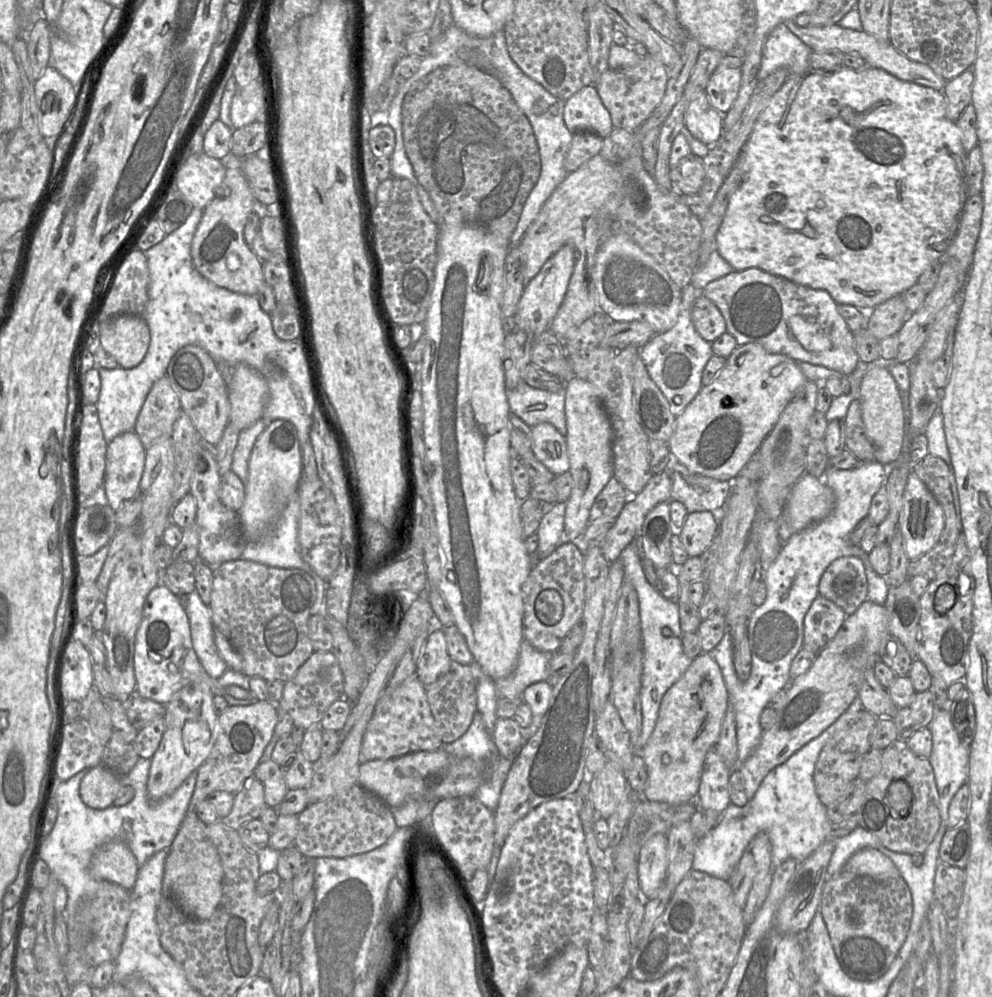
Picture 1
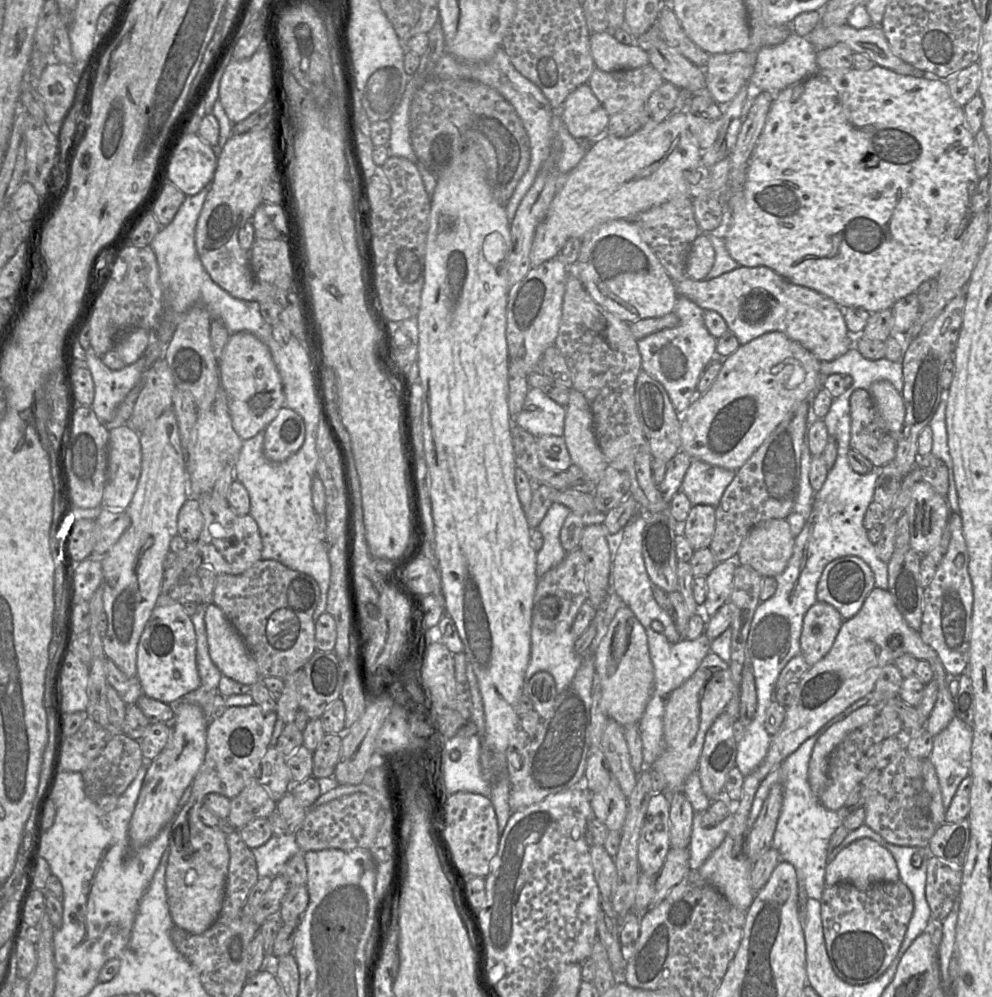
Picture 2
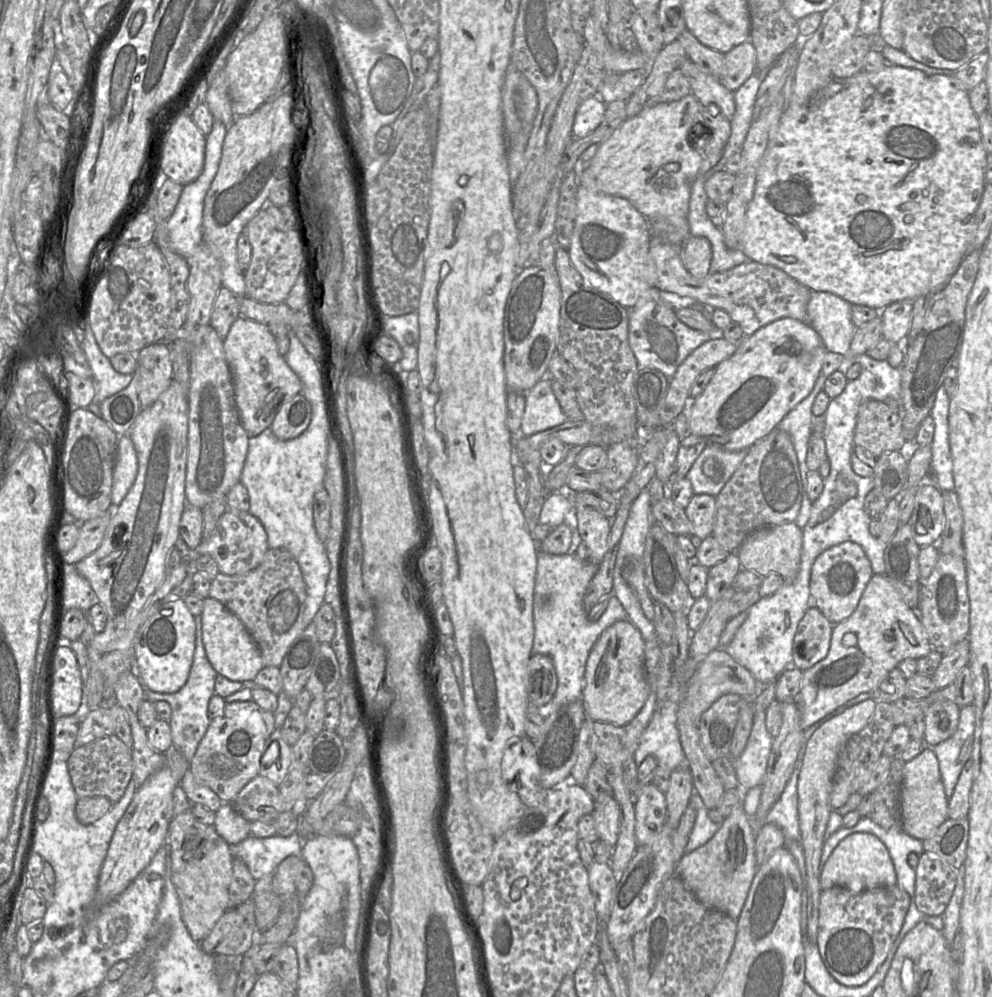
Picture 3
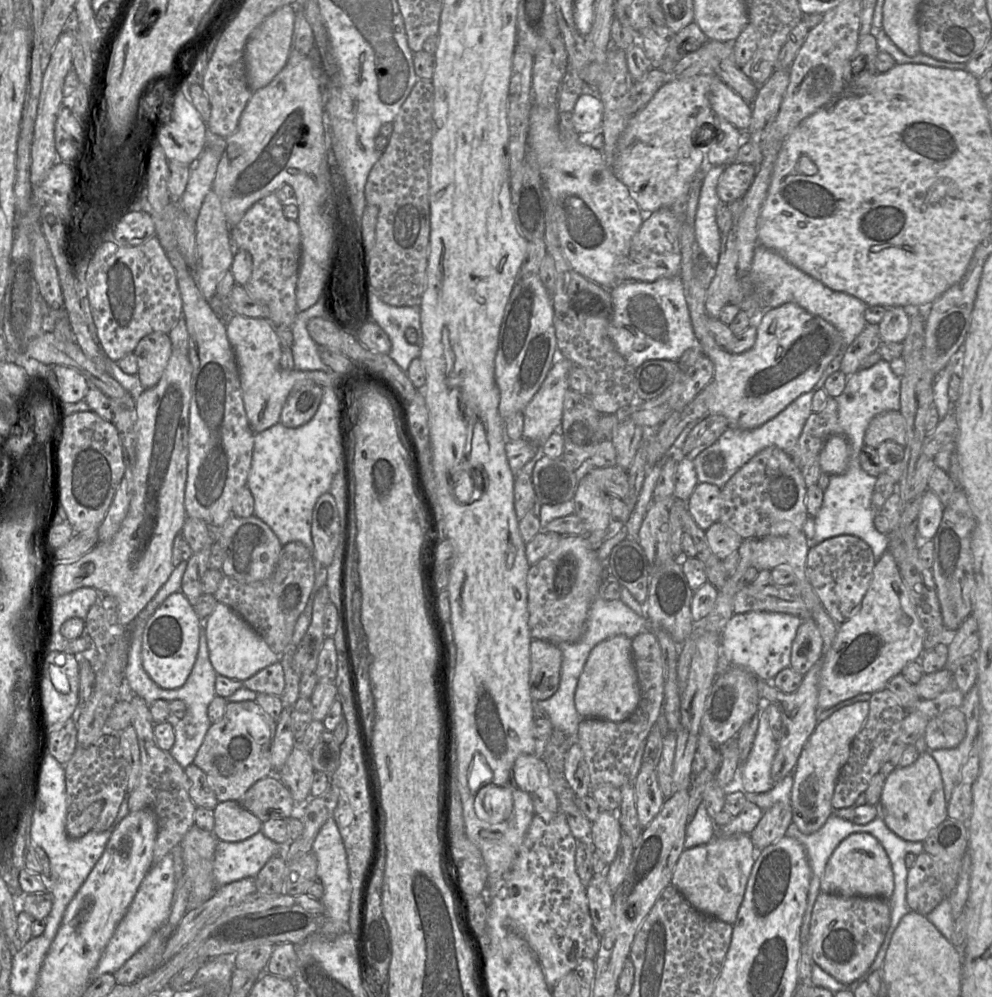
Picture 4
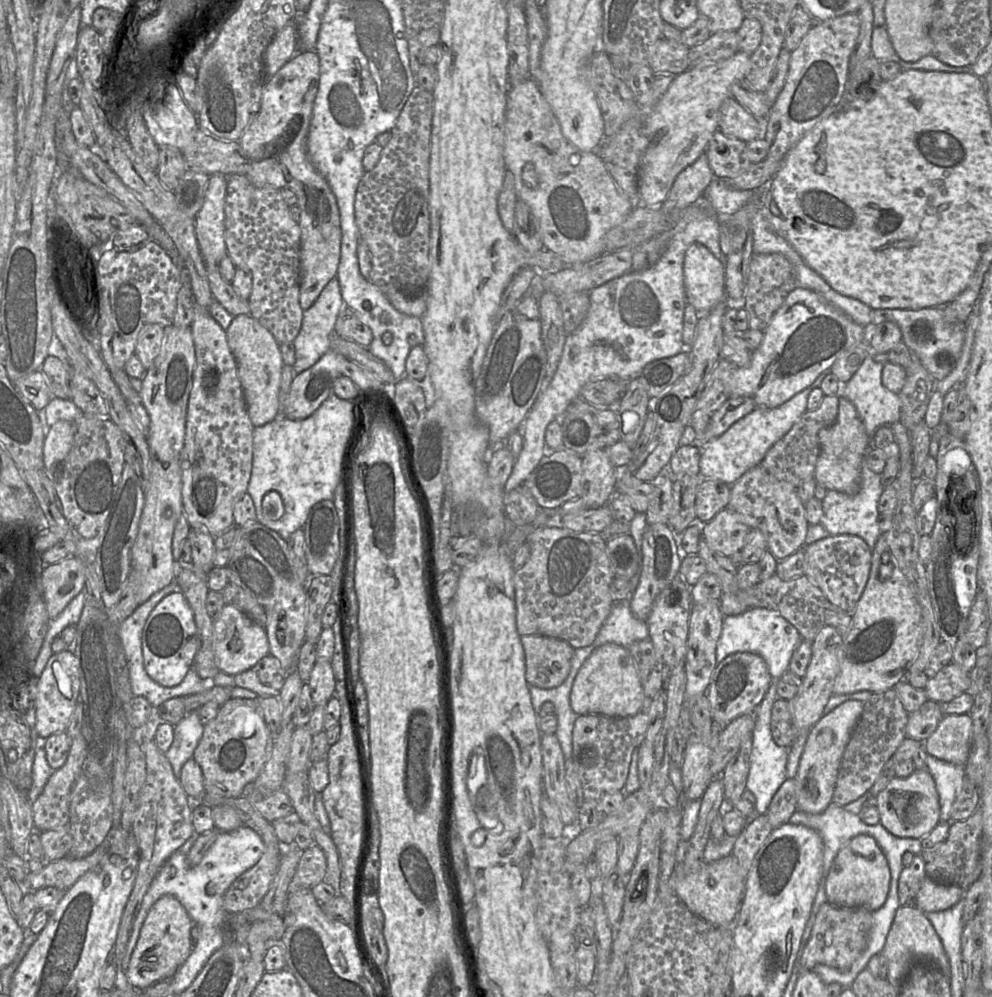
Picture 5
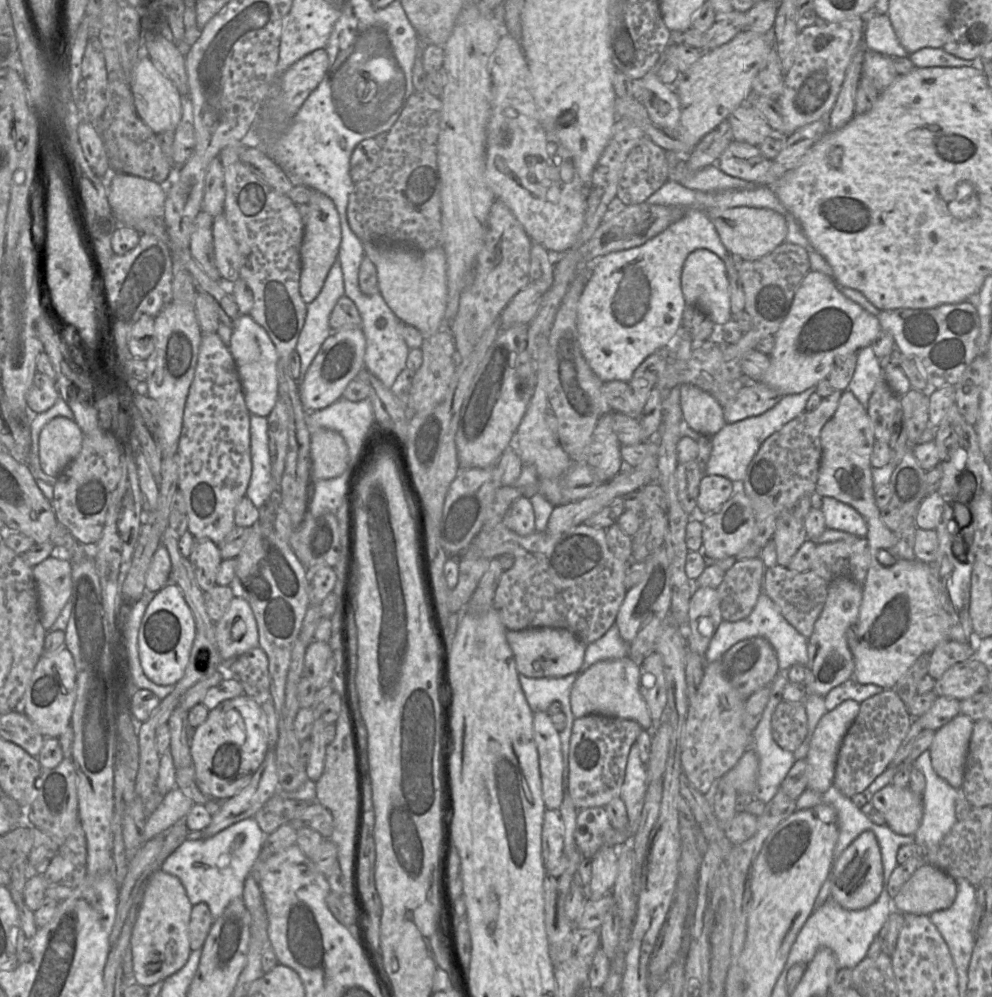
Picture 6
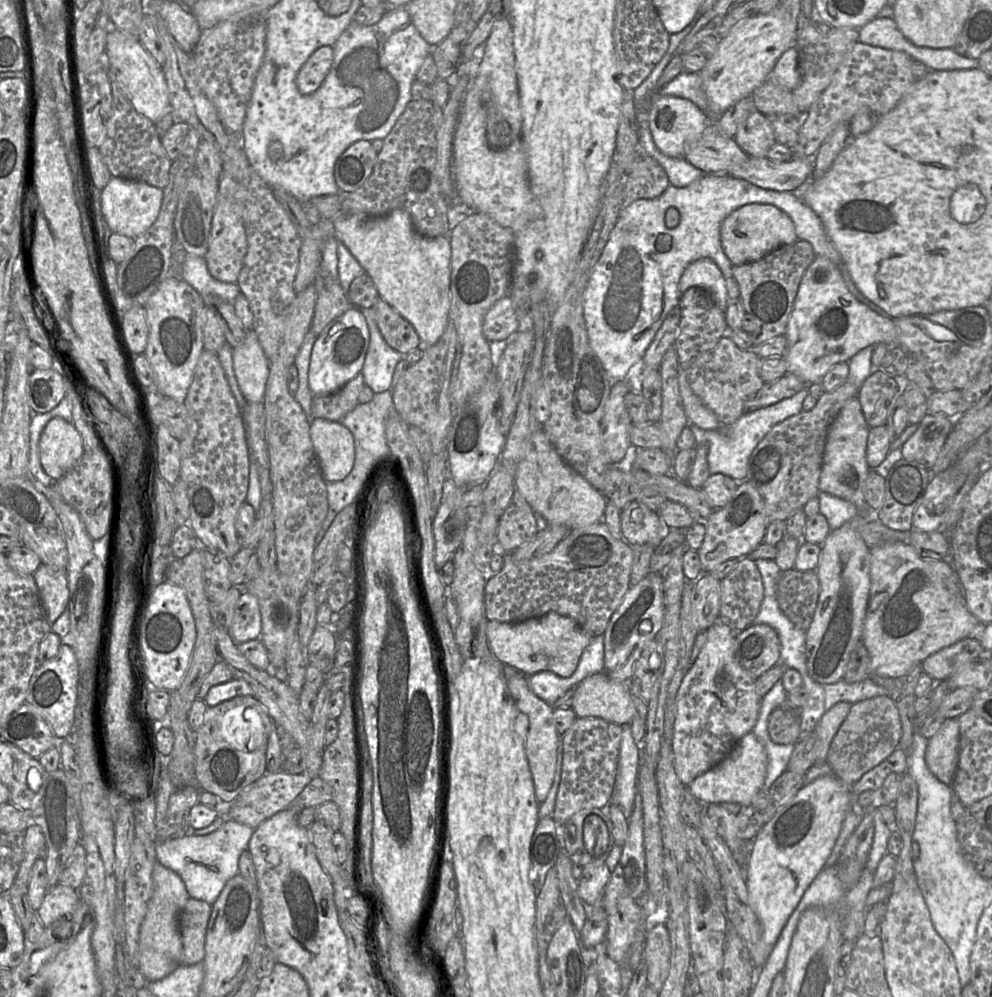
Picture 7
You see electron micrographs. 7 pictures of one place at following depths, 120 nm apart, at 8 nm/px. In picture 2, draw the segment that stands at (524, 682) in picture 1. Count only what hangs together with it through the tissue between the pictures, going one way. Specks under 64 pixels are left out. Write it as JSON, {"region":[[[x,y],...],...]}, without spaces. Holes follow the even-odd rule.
{"region":[[[532,624],[530,660],[524,681],[528,682],[537,672],[546,671],[554,678],[556,693],[564,691],[582,664],[581,656],[574,651],[577,638],[571,629],[555,633]]]}

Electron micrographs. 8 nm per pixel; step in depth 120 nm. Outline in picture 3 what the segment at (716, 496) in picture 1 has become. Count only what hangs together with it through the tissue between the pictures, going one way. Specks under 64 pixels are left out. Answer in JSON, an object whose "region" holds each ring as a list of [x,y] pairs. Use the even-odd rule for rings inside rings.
{"region":[[[708,444],[692,464],[686,477],[694,494],[717,496],[745,458],[748,449],[728,451]]]}

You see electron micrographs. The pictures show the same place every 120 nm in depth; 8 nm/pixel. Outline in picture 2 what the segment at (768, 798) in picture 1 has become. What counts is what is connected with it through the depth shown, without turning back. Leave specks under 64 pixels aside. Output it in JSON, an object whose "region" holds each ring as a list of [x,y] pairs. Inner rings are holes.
{"region":[[[872,692],[850,705],[822,726],[813,736],[805,740],[794,753],[771,771],[762,780],[755,793],[747,820],[747,826],[750,830],[760,813],[770,788],[773,784],[780,783],[783,787],[783,801],[773,835],[772,847],[778,851],[781,861],[793,865],[796,869],[797,879],[804,880],[807,897],[818,901],[821,900],[823,891],[827,887],[825,885],[825,869],[827,866],[826,858],[829,853],[829,841],[836,829],[842,824],[842,818],[838,812],[826,809],[819,798],[812,793],[808,782],[809,760],[817,739],[828,728],[843,720],[853,711],[868,704],[871,700]],[[695,812],[689,850],[689,868],[693,871],[703,865],[710,855],[721,845],[732,825],[732,815],[712,828],[705,828],[701,822],[701,812]]]}

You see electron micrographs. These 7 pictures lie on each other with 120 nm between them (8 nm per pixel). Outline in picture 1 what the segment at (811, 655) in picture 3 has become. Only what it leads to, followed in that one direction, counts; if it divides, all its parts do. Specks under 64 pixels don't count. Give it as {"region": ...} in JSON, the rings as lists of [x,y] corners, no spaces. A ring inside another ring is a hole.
{"region":[[[818,595],[804,617],[803,646],[819,652],[836,635],[845,618],[839,606]]]}

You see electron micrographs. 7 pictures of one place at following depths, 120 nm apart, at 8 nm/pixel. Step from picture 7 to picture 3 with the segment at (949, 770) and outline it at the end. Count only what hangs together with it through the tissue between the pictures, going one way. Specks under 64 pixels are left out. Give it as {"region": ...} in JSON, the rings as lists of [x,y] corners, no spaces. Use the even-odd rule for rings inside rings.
{"region":[[[954,701],[930,707],[924,714],[924,741],[928,747],[949,739],[956,732],[961,708]]]}

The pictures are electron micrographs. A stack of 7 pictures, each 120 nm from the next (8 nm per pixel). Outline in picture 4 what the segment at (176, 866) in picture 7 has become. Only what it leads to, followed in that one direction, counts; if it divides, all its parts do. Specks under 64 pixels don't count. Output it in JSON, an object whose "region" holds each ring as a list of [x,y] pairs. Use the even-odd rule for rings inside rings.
{"region":[[[261,830],[239,842],[218,840],[213,863],[216,886],[247,877],[255,878],[266,862],[281,852],[282,846],[266,837]],[[165,855],[155,863],[146,874],[126,914],[119,922],[107,944],[96,968],[91,974],[91,981],[106,973],[114,974],[124,963],[144,946],[154,932],[164,925],[171,911],[171,904],[176,888],[173,856]]]}

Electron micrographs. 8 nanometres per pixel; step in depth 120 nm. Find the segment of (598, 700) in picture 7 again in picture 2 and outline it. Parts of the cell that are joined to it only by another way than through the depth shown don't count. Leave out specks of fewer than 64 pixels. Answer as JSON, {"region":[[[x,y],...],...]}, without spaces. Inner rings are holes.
{"region":[[[623,605],[608,626],[595,652],[595,675],[592,688],[599,684],[600,709],[608,719],[622,727],[639,723],[654,686],[654,668],[644,627],[632,610]]]}

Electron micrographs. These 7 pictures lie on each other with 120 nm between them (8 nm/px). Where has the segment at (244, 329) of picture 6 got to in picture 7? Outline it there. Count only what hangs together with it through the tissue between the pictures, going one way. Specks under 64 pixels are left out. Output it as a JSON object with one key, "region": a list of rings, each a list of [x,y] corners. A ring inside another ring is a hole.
{"region":[[[247,330],[243,344],[233,349],[234,371],[239,388],[247,402],[263,402],[270,362],[256,332]]]}

